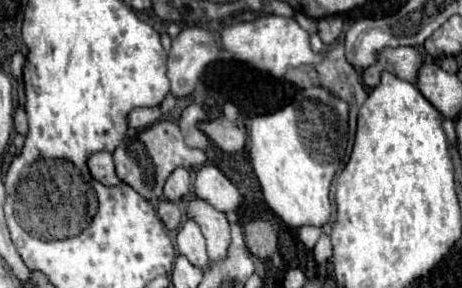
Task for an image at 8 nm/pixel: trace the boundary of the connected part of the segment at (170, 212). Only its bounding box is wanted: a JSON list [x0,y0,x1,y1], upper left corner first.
[157,199,181,231]

